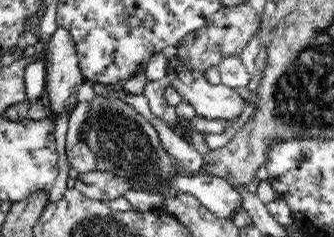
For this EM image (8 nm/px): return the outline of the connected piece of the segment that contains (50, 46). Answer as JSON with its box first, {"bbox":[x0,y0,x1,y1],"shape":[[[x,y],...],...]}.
{"bbox":[46,26,86,113],"shape":[[[58,26],[47,41],[46,64],[47,107],[56,113],[70,111],[78,101],[78,89],[86,81],[79,66],[79,57],[72,34]]]}

